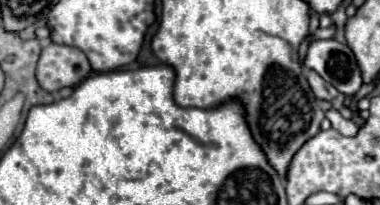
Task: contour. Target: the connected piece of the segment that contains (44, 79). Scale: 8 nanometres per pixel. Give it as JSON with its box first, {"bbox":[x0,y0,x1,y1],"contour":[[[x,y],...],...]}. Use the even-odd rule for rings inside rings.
{"bbox":[36,42,90,92],"contour":[[[56,42],[42,50],[36,66],[38,84],[46,92],[58,92],[64,86],[76,86],[90,72],[90,62],[82,50]]]}

